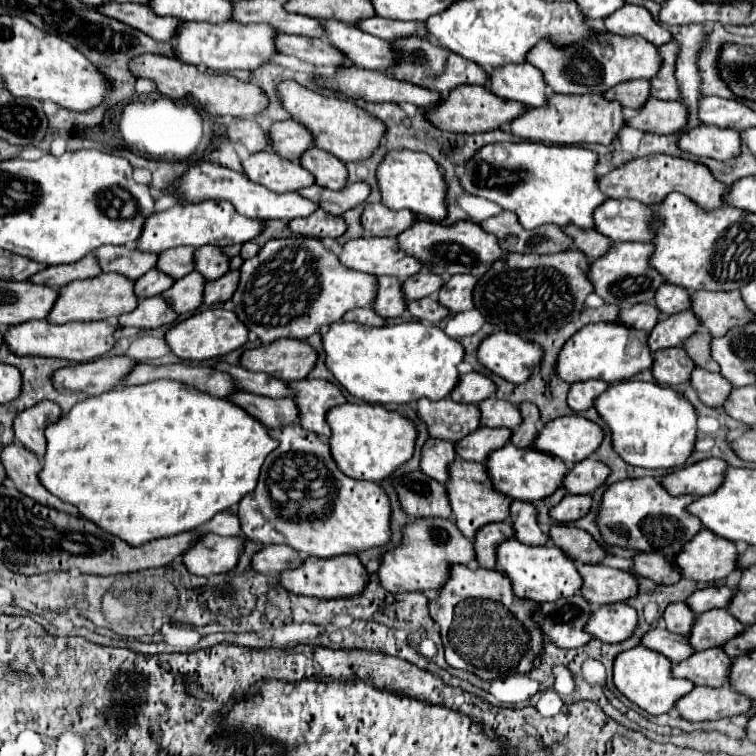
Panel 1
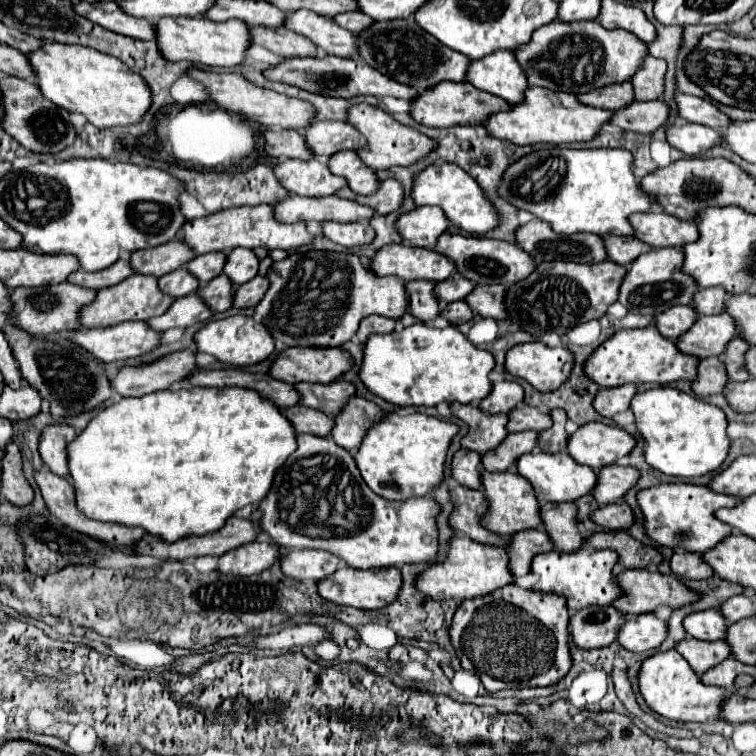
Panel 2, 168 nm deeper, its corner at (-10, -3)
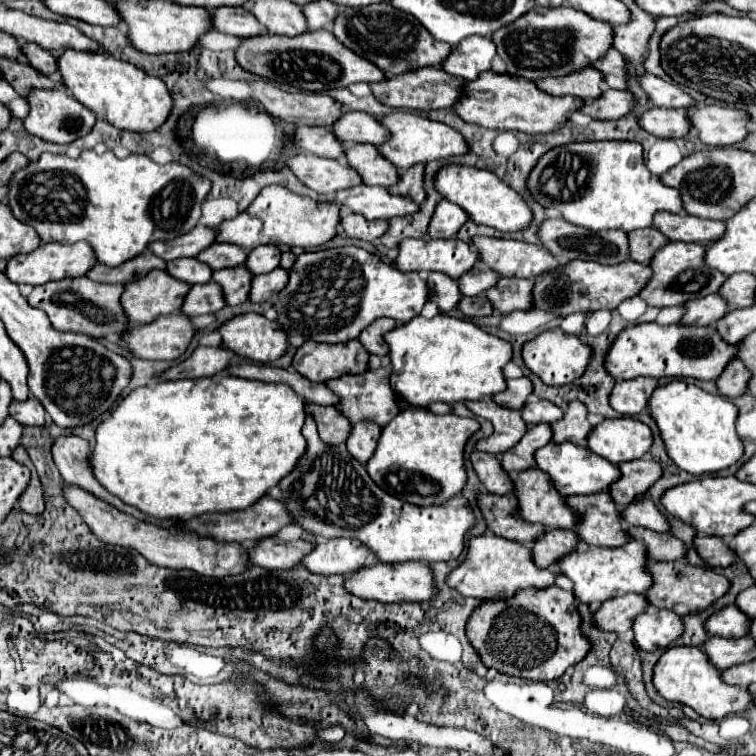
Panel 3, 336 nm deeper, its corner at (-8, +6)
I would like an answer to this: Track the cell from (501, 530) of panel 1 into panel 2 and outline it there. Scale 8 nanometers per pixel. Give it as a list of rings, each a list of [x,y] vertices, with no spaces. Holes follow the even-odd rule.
[[[538,528],[538,530],[524,530],[514,536],[510,536],[510,570],[512,574],[526,576],[532,566],[532,558],[536,554],[544,554],[554,550],[554,544],[550,542],[550,536]]]

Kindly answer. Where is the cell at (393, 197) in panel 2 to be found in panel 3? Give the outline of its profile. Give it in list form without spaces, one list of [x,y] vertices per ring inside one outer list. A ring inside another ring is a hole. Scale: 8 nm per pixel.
[[[412,165],[412,169],[404,171],[400,175],[400,181],[396,185],[392,185],[388,191],[390,193],[400,193],[402,197],[412,197],[412,201],[416,201],[416,205],[424,203],[424,189],[422,189],[422,173],[424,173],[424,165]]]

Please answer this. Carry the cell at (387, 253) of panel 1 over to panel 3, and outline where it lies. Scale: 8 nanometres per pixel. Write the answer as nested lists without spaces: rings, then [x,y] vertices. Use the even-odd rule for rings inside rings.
[[[404,239],[398,245],[396,267],[400,271],[440,271],[452,279],[470,271],[478,253],[460,239]]]

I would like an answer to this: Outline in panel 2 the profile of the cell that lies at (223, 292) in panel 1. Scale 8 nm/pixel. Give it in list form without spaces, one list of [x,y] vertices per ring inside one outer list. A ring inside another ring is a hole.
[[[256,276],[250,282],[236,288],[234,308],[254,308],[270,288],[270,280],[266,276]]]

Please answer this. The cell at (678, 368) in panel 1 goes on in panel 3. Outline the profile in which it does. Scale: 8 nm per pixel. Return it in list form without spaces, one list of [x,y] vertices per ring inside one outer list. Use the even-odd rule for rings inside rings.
[[[732,359],[726,369],[724,369],[724,375],[720,375],[716,379],[716,387],[718,387],[718,393],[724,395],[724,397],[738,397],[738,395],[744,395],[746,393],[746,385],[748,385],[748,379],[750,379],[750,371],[744,367],[744,363],[740,359]]]

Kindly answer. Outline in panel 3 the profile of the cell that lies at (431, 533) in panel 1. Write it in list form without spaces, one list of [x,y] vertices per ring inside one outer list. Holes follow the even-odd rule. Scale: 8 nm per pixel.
[[[478,535],[468,541],[468,553],[466,559],[448,573],[446,585],[460,591],[462,595],[470,595],[476,599],[490,599],[490,597],[510,597],[518,589],[528,587],[550,587],[556,579],[554,569],[540,569],[532,563],[530,547],[524,543],[508,541],[504,537],[496,535]]]

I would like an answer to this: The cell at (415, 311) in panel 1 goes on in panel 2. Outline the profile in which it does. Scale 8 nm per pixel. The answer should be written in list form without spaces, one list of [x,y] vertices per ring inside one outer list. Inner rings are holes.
[[[450,302],[442,308],[442,316],[446,320],[450,320],[450,324],[458,326],[462,322],[468,322],[468,320],[474,320],[474,312],[470,310],[470,306],[466,302]]]

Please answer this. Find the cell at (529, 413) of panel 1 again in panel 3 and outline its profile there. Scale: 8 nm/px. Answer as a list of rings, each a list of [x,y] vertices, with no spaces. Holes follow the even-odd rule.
[[[570,401],[566,405],[564,417],[552,423],[552,441],[554,443],[570,441],[574,445],[584,445],[584,439],[592,429],[592,425],[586,421],[586,413],[588,411],[580,401]]]

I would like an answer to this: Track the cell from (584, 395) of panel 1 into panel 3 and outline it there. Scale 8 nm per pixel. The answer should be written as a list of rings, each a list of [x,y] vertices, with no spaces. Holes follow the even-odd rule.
[[[638,377],[638,379],[620,381],[612,389],[610,405],[622,415],[636,415],[646,407],[646,401],[656,387],[658,387],[658,379],[654,377]]]

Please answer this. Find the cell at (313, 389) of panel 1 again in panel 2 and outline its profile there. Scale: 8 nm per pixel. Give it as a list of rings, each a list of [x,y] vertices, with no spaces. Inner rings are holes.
[[[358,396],[350,398],[350,402],[342,410],[342,414],[338,418],[334,418],[336,426],[334,426],[332,440],[350,452],[356,452],[360,448],[366,432],[374,424],[378,424],[380,418],[386,414],[388,412],[382,410],[380,406],[376,406],[374,402],[368,402]]]

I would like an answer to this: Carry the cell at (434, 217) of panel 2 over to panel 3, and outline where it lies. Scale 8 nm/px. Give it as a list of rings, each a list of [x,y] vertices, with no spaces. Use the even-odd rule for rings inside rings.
[[[442,199],[432,213],[426,237],[428,239],[450,239],[464,225],[466,219],[468,215],[458,205]]]

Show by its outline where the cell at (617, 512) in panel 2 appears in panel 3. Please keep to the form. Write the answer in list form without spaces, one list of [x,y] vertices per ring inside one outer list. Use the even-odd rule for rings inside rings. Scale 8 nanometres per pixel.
[[[648,495],[636,497],[636,501],[632,501],[632,505],[628,505],[622,511],[622,519],[626,525],[640,525],[640,527],[654,529],[660,533],[668,531],[666,517],[658,511],[658,507],[650,501]]]

